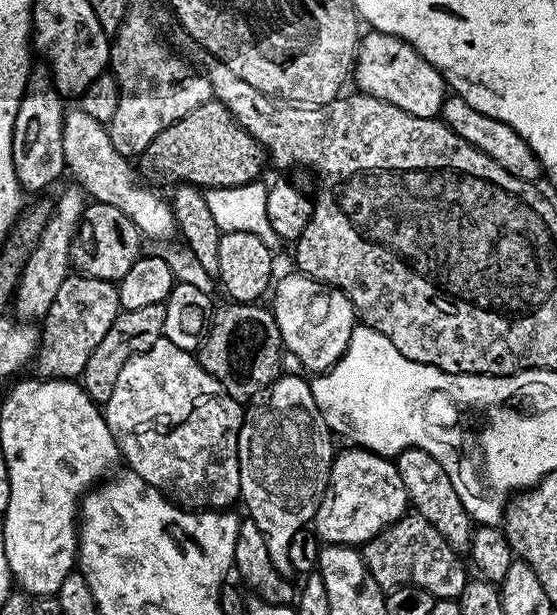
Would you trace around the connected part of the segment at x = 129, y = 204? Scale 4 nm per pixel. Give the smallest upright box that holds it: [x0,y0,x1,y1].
[63,106,177,240]

